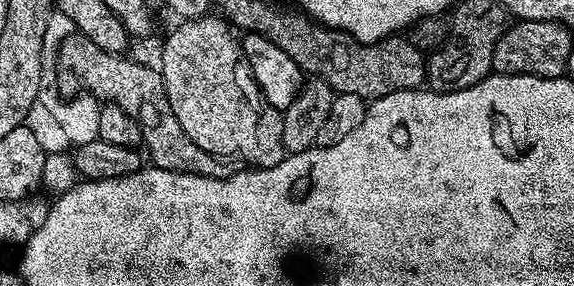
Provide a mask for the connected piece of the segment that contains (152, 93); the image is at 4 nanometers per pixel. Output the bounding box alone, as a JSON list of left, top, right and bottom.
[56,37,236,178]

